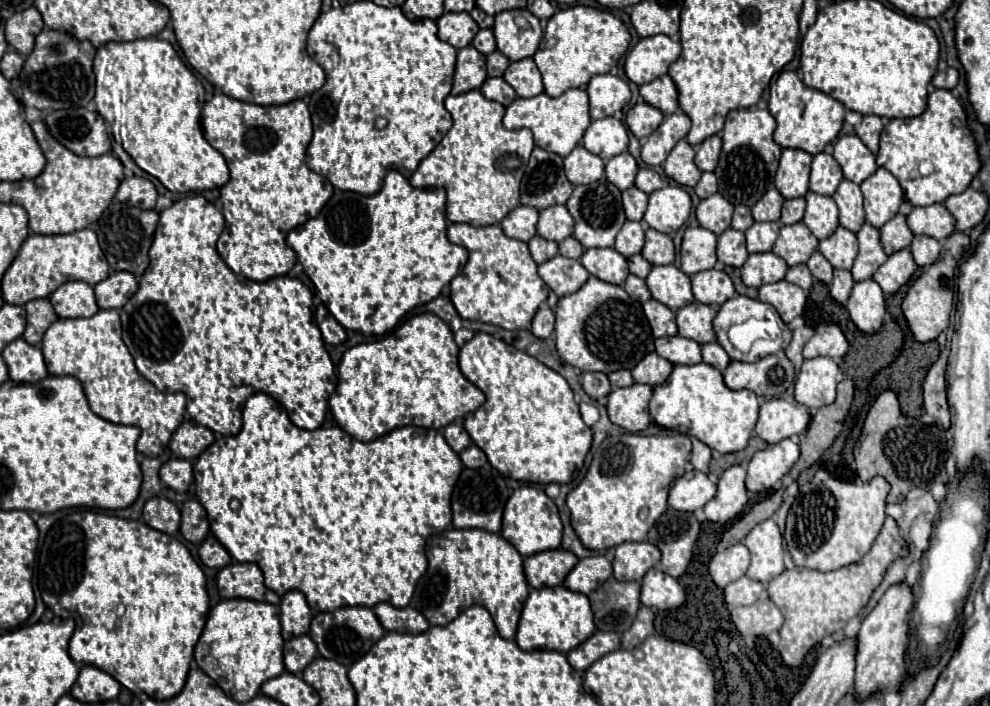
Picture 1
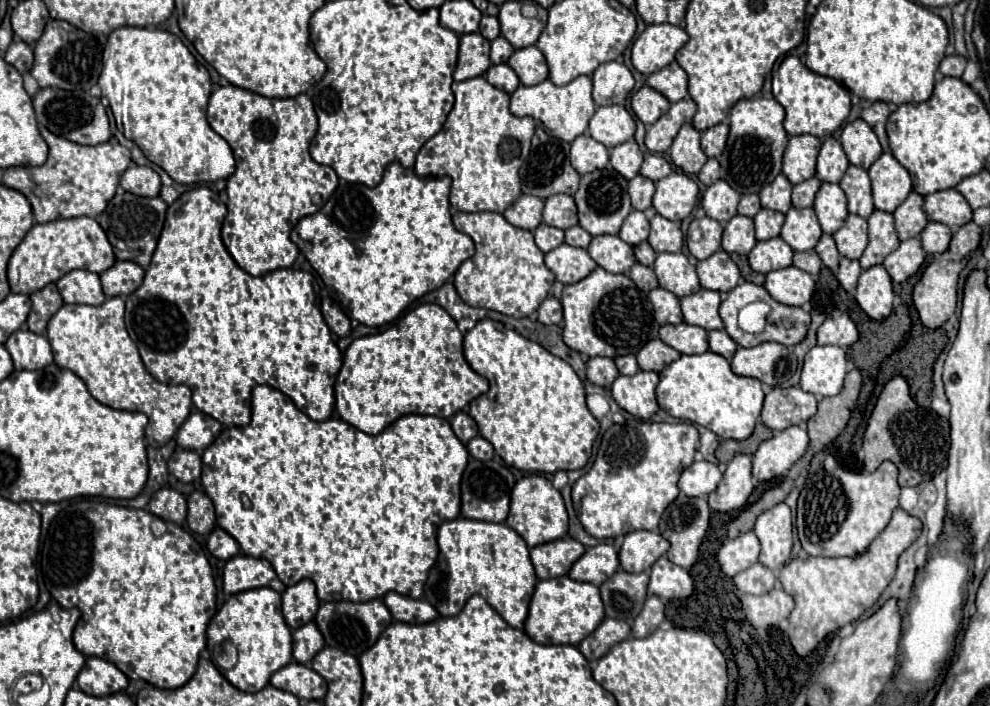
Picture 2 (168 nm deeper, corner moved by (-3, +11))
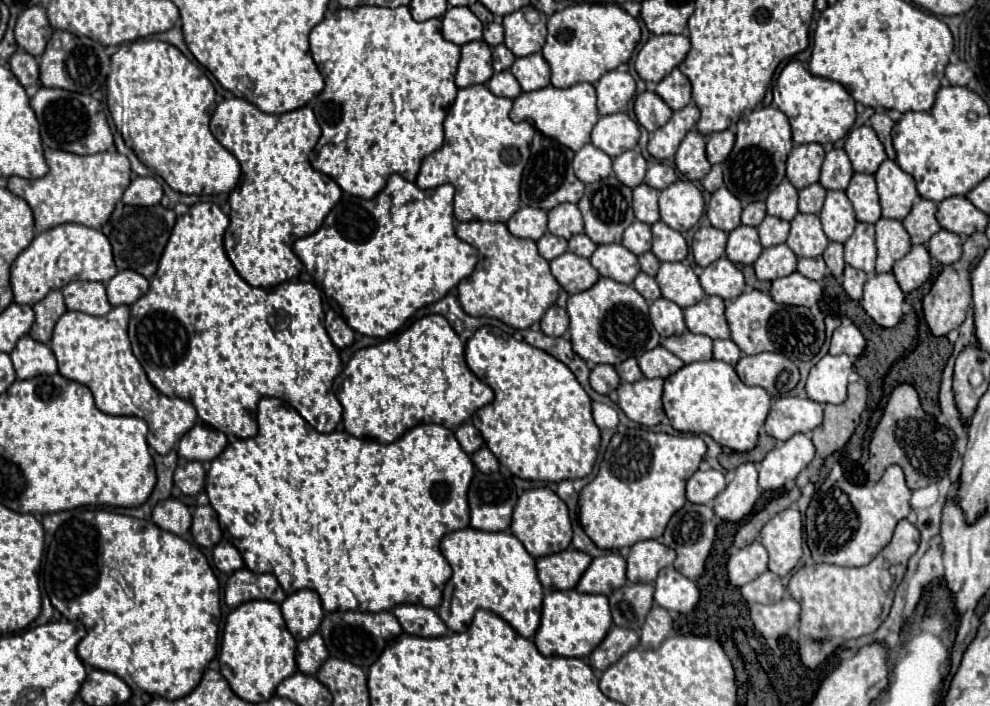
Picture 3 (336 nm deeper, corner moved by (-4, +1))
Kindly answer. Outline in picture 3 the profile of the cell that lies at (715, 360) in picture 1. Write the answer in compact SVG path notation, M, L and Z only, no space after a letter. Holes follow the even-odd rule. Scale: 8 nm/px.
M714 340L714 358L734 366L740 360L742 352L732 340Z

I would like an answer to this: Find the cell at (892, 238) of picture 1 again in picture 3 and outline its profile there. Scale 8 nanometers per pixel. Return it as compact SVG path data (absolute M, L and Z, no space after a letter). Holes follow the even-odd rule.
M922 198L912 206L910 214L902 220L906 232L910 234L912 244L926 244L940 230L940 224L934 214L936 214L936 204L930 200Z

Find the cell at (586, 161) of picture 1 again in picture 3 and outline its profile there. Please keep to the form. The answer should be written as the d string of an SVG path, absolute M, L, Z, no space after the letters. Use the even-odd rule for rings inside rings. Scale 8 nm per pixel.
M592 144L582 146L574 156L574 174L578 174L578 178L584 184L606 178L610 170L612 170L612 158L602 150L594 148Z

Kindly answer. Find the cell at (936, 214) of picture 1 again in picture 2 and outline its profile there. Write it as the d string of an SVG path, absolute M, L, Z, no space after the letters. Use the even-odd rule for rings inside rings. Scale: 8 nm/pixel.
M955 188L933 192L933 194L925 196L923 208L925 208L929 220L941 222L953 230L957 230L959 226L967 224L973 218L973 210L971 210L969 202Z

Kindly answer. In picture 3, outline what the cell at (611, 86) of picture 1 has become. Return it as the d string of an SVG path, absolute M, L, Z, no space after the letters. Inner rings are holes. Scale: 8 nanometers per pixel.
M612 70L604 74L598 80L598 88L596 88L600 114L604 116L604 114L622 112L626 104L634 98L634 92L636 92L636 84L628 72Z

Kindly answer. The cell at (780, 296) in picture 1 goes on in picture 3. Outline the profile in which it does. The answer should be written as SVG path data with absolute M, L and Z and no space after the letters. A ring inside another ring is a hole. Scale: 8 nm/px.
M794 272L790 276L778 278L772 282L770 296L778 304L788 306L814 306L822 294L822 288L818 282Z

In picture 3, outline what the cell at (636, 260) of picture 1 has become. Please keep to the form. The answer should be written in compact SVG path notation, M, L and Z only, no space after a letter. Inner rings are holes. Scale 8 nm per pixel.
M646 252L646 254L640 254L638 256L638 262L640 262L640 268L642 272L646 272L648 276L656 276L658 272L658 266L660 266L660 260L652 254L652 252Z

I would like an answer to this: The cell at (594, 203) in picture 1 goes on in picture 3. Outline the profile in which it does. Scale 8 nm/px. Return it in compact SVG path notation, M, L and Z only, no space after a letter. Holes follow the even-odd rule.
M614 174L598 180L594 184L586 184L584 196L578 202L578 208L584 216L584 234L594 242L594 244L612 244L620 242L624 230L634 222L634 212L632 212L632 190L624 186Z

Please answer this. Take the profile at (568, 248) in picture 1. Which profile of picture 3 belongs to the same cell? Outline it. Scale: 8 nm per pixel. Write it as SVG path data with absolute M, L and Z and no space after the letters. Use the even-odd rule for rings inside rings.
M576 234L574 238L568 240L568 250L574 252L574 254L578 254L578 256L590 258L592 252L596 250L596 244L586 234Z

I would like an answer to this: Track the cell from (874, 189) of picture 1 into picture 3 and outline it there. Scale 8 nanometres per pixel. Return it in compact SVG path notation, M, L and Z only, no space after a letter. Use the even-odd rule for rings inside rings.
M884 160L874 174L884 218L902 220L918 196L914 178L898 168L894 160Z

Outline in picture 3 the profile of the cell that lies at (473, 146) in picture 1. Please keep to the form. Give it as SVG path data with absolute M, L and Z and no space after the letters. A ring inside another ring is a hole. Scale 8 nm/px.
M484 84L460 88L444 120L446 140L442 148L422 162L416 184L420 188L444 182L456 186L454 216L460 222L508 222L520 206L520 180L530 158L534 126L530 122L512 122L508 116L510 108L510 98L494 96Z

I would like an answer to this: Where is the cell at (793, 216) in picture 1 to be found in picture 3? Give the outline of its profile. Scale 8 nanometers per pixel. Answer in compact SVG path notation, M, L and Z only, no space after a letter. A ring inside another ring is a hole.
M818 182L808 186L808 188L802 188L798 194L800 194L800 200L798 200L798 210L800 212L804 212L804 214L818 214L822 210L826 190Z

